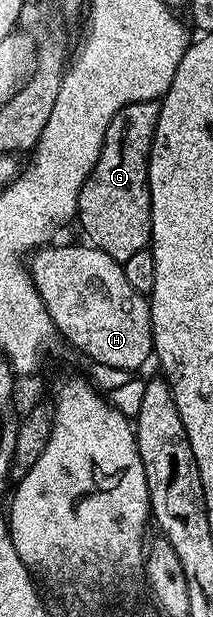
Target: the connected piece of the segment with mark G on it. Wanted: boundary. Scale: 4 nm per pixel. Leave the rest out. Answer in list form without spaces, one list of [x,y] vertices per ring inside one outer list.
[[[142,100],[126,104],[121,111],[113,114],[109,130],[105,130],[105,142],[95,163],[95,169],[85,178],[79,195],[77,221],[88,236],[92,248],[100,248],[118,262],[128,260],[131,255],[144,251],[151,243],[151,191],[149,190],[149,162],[151,147],[157,130],[159,104],[154,100]]]

